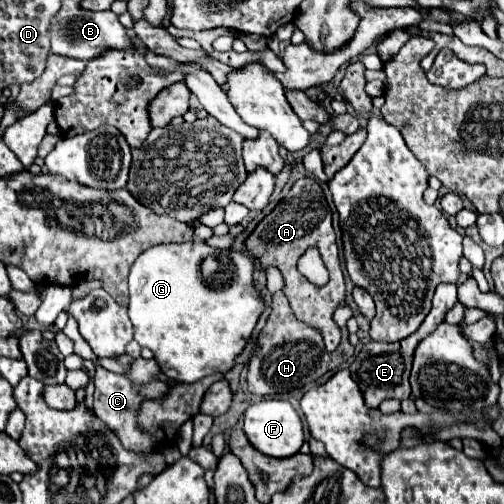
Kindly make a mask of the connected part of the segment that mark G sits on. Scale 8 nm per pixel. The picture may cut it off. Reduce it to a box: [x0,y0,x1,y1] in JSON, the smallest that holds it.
[128,241,264,383]

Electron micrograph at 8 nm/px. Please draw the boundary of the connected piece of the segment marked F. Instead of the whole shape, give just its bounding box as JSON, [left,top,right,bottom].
[244,399,304,457]

